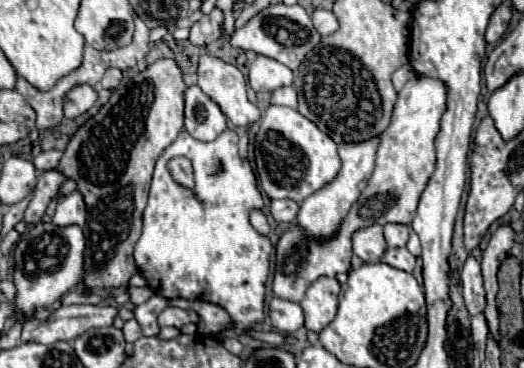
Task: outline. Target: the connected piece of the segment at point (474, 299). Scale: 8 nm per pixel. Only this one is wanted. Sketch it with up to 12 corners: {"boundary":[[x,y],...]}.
{"boundary":[[470,255],[462,269],[462,295],[470,315],[484,311],[480,263]]}

